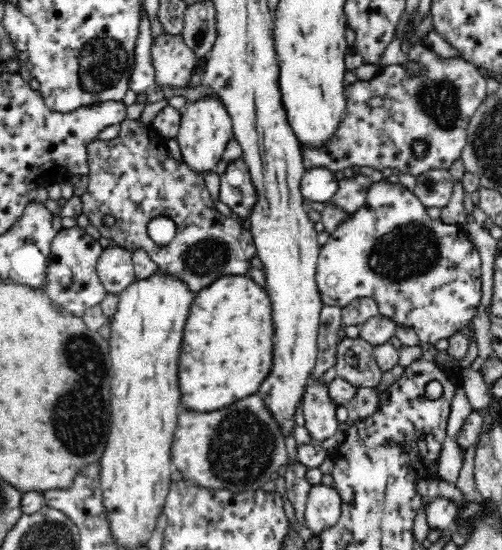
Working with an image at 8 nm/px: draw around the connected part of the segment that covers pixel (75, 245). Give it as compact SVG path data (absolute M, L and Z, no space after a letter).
M77 226L66 228L55 236L51 252L45 294L77 317L82 317L90 307L100 305L109 293L97 274L97 261L103 252L99 240Z

